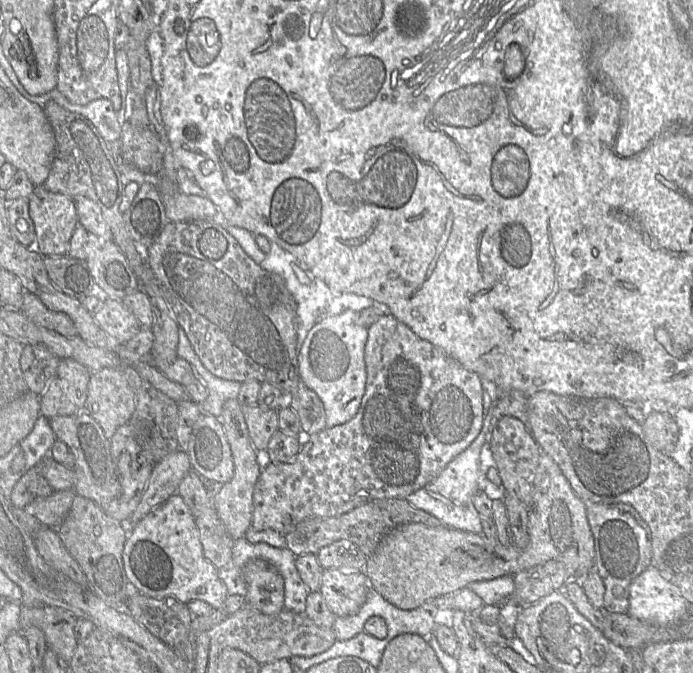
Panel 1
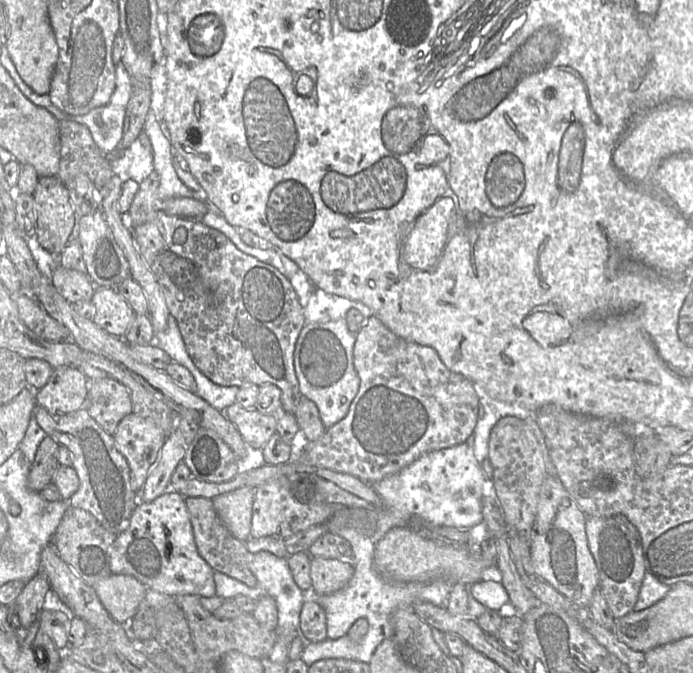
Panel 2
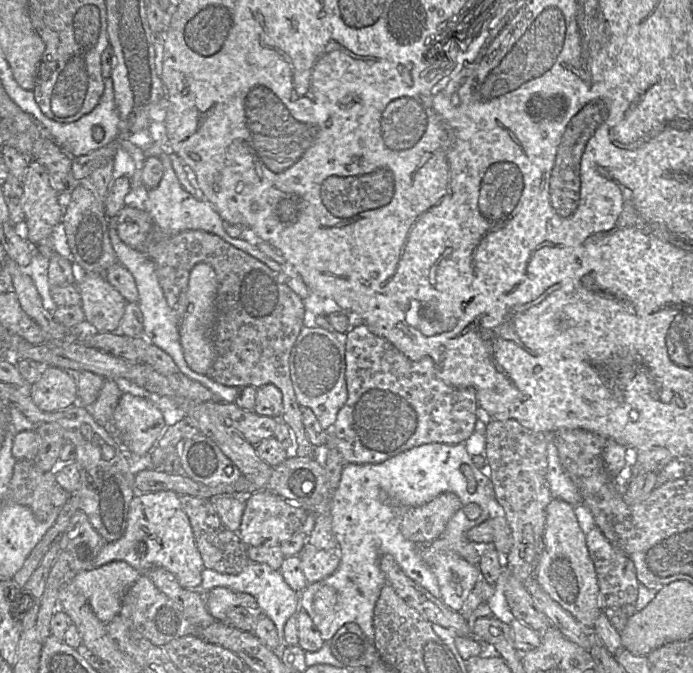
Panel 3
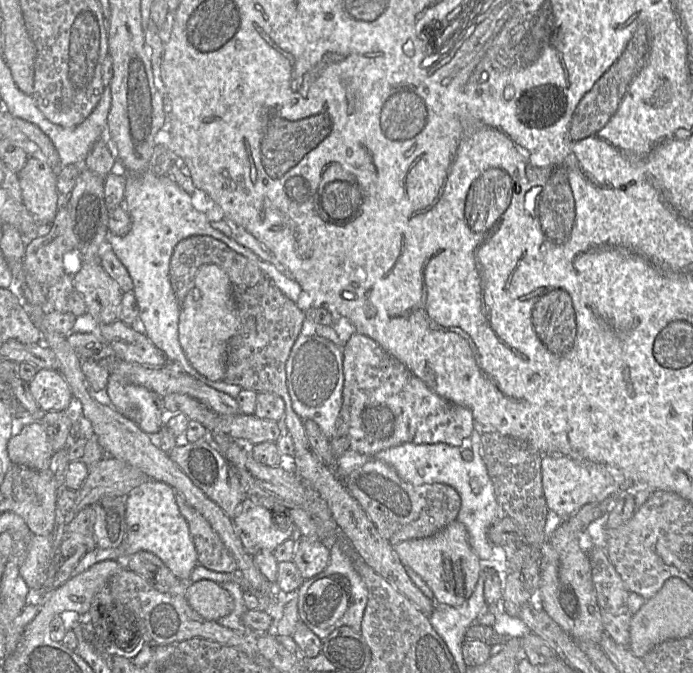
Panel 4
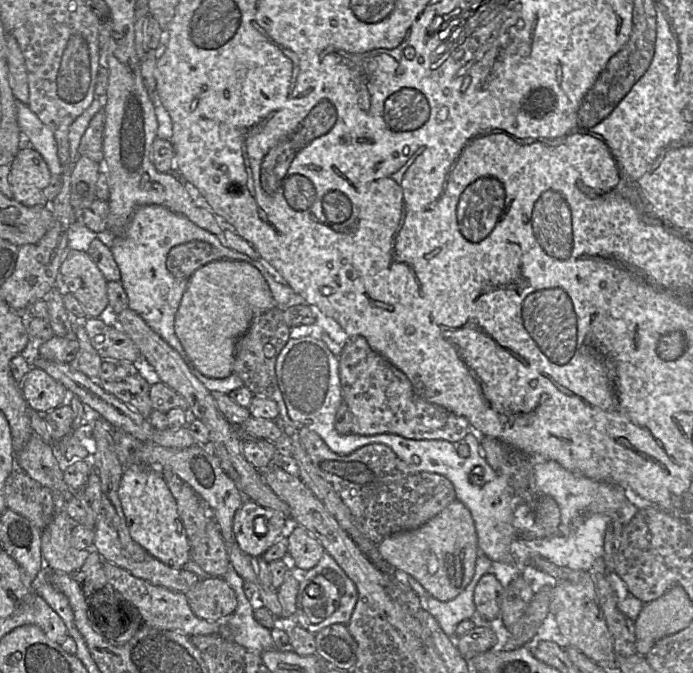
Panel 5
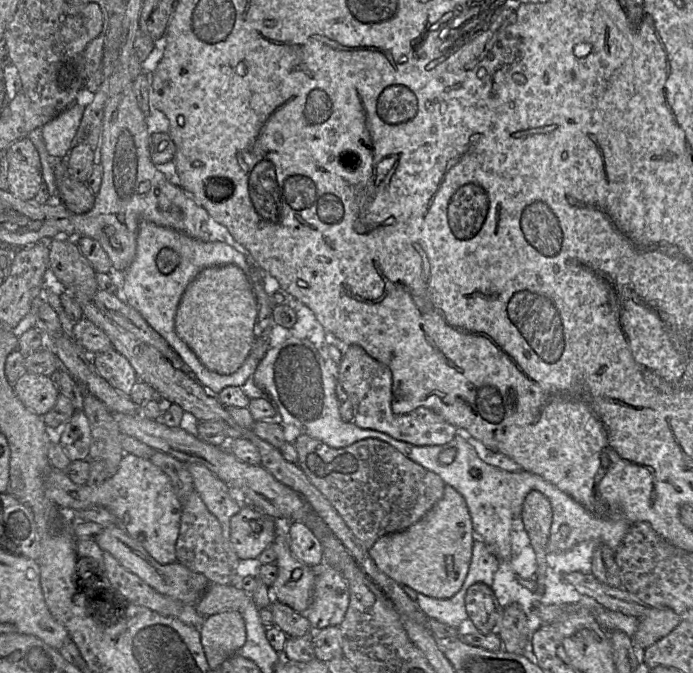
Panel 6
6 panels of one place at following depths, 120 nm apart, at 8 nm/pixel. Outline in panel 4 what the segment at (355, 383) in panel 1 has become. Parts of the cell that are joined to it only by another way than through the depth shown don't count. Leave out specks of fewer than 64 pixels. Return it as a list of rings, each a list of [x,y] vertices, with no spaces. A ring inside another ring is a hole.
[[[300,334],[291,348],[285,370],[293,410],[302,420],[313,420],[331,439],[343,400],[343,350],[324,337]]]

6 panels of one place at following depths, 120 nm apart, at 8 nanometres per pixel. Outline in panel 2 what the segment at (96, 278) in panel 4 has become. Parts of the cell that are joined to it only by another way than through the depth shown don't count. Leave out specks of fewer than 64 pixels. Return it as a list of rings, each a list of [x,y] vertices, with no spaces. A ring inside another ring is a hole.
[[[96,287],[91,302],[95,312],[91,320],[112,336],[123,338],[135,313],[128,302],[113,288]]]

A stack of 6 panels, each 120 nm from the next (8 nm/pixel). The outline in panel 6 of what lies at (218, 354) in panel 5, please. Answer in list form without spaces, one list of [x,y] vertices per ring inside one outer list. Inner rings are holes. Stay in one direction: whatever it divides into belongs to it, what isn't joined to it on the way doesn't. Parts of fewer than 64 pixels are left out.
[[[222,265],[205,268],[188,285],[175,316],[175,331],[209,370],[230,375],[242,366],[256,339],[257,301],[241,268]]]

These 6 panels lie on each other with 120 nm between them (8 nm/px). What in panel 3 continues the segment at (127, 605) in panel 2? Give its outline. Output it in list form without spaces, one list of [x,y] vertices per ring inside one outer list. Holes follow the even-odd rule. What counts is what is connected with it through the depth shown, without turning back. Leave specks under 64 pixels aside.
[[[113,561],[72,574],[68,582],[86,598],[97,618],[108,624],[120,613],[125,593],[141,574],[127,562]]]

